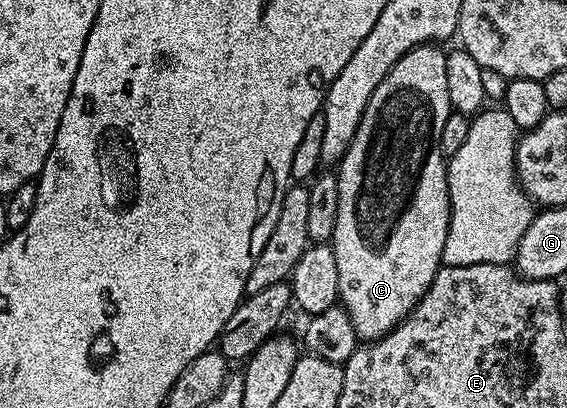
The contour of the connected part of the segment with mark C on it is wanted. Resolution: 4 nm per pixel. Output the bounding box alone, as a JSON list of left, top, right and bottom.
[329,43,452,342]

